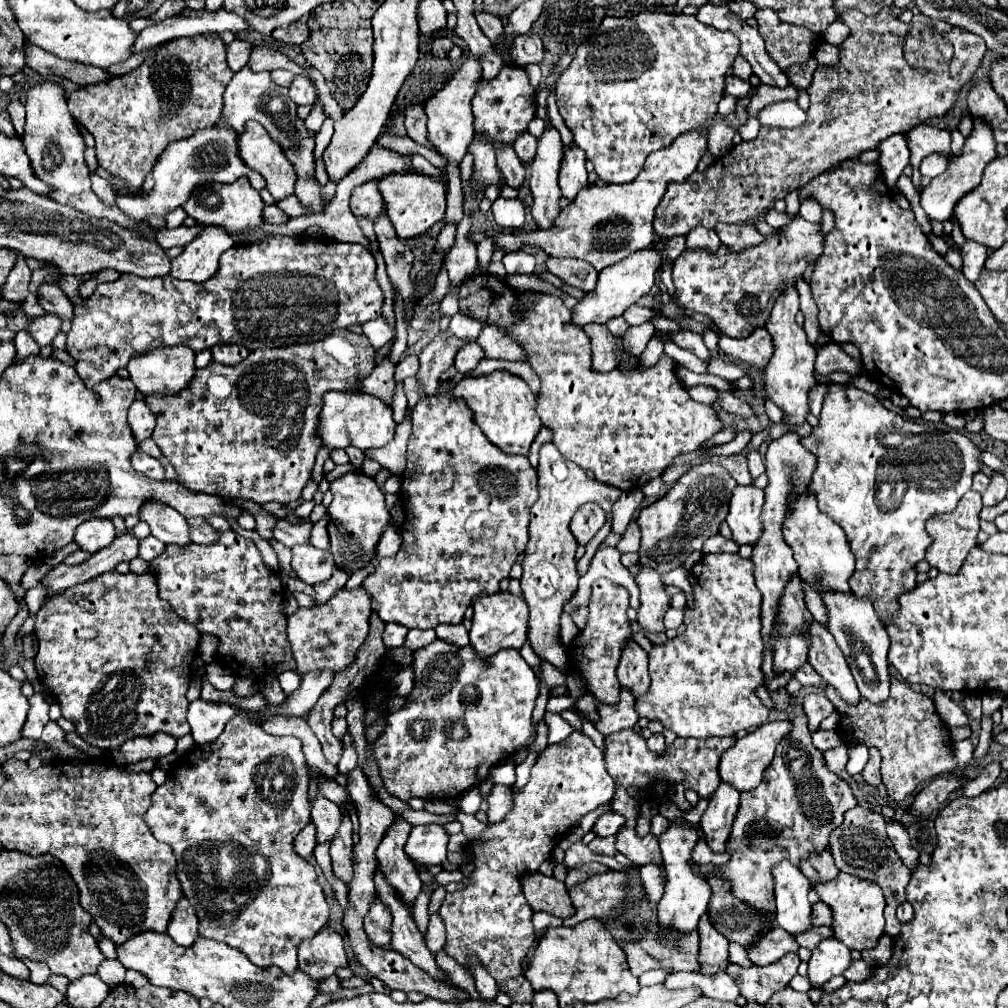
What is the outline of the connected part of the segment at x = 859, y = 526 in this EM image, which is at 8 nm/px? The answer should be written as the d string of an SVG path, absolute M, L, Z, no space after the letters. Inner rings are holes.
M834 382L828 384L820 424L802 440L802 444L818 458L808 492L816 496L820 512L828 514L846 532L852 554L856 556L856 570L850 578L852 594L872 600L874 610L884 624L888 616L898 612L898 596L916 588L914 564L924 558L924 552L930 546L924 522L934 514L956 508L958 500L970 490L972 476L982 466L980 450L962 432L942 430L928 422L914 422L882 406L874 394Z

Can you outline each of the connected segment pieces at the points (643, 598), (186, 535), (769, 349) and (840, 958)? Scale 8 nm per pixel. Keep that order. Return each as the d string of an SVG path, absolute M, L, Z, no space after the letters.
M642 566L640 574L636 576L636 582L640 588L640 602L642 602L642 606L638 608L638 624L646 630L646 634L666 632L662 618L668 610L670 596L664 592L660 574Z
M154 500L146 502L142 506L140 520L148 522L152 534L166 544L178 544L178 546L190 544L190 524L180 512L176 512L170 506L158 504Z
M714 328L714 332L718 334L718 348L736 358L738 362L750 366L750 368L756 368L756 370L762 370L768 360L772 358L772 352L774 352L774 344L772 344L772 338L770 334L766 332L766 328L758 328L754 330L748 338L742 338L742 340L734 340L730 336L722 336L722 332L718 332L718 328Z
M834 938L822 940L808 960L808 980L812 986L822 986L832 976L840 976L850 962L850 950L842 942Z

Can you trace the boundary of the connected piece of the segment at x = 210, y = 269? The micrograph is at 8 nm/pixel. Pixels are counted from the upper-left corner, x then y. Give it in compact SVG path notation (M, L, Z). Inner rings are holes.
M202 226L196 238L186 244L176 258L172 258L170 276L200 284L216 274L220 254L234 244L234 238L224 228Z

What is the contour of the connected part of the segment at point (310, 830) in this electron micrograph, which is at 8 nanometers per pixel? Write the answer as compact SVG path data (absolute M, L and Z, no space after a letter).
M306 824L306 826L300 830L300 834L296 836L296 840L294 840L294 850L296 850L300 856L310 858L312 852L314 852L314 848L316 848L316 844L318 844L318 840L316 840L316 836L314 836L314 824Z

